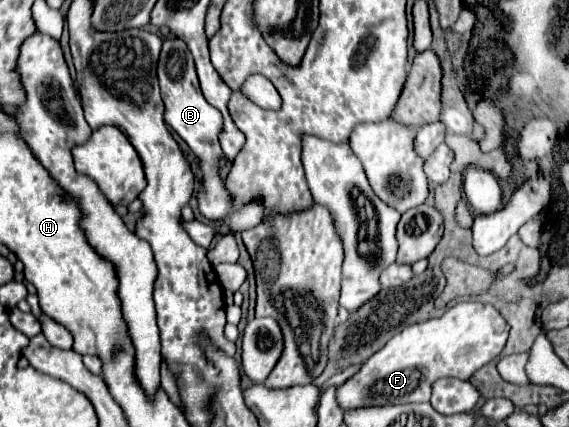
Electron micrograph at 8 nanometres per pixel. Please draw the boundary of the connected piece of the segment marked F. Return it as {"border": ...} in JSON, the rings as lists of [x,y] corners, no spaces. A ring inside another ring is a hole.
{"border":[[[458,303],[448,309],[442,317],[434,317],[422,323],[414,323],[404,327],[398,335],[394,335],[378,353],[374,353],[356,375],[352,375],[346,383],[336,387],[336,401],[344,411],[374,407],[374,405],[400,405],[400,403],[422,403],[430,399],[430,385],[440,377],[456,377],[468,381],[468,377],[478,371],[482,365],[490,363],[504,349],[508,339],[508,325],[502,315],[484,303]]]}

